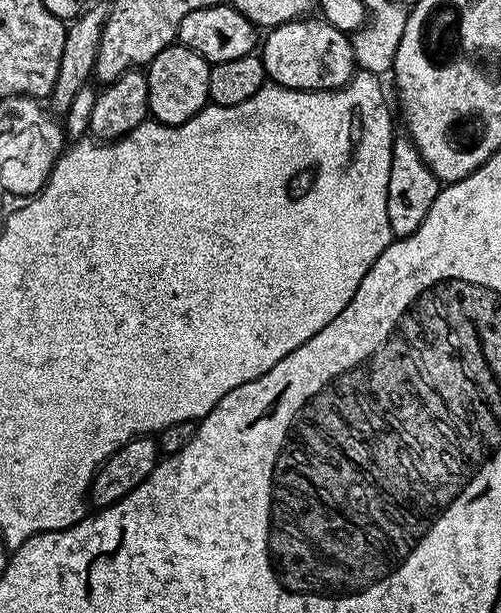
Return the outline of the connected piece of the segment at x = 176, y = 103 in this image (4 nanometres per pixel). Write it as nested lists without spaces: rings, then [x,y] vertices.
[[[172,43],[154,57],[145,72],[149,83],[148,114],[163,125],[185,123],[208,105],[211,65],[192,49]]]

